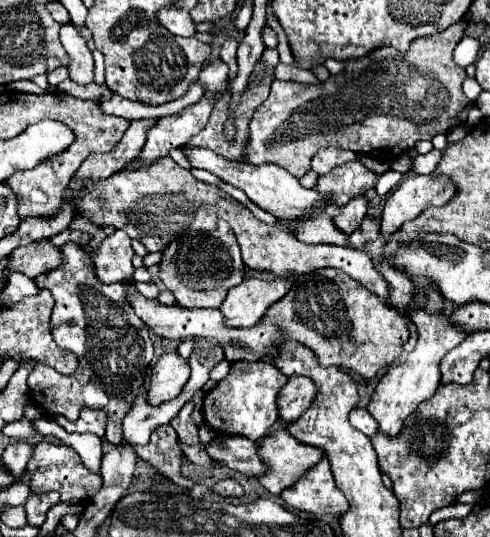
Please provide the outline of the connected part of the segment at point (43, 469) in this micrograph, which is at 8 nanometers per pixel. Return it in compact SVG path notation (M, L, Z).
M54 442L36 444L34 454L28 462L28 470L32 472L32 480L30 480L32 494L44 494L44 492L56 490L60 494L60 502L72 502L72 500L88 502L98 492L98 488L102 488L100 476L90 472L82 464L80 456L70 446L64 446L64 444L54 444Z

